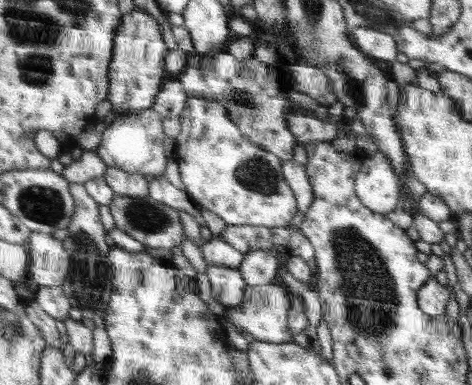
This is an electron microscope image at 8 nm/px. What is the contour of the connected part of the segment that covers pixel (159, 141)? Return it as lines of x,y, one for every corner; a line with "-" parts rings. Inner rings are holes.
149,108
139,113
128,113
117,117
105,128
96,153
106,167
119,167
129,173
160,176
165,171
168,155
164,152
162,119

